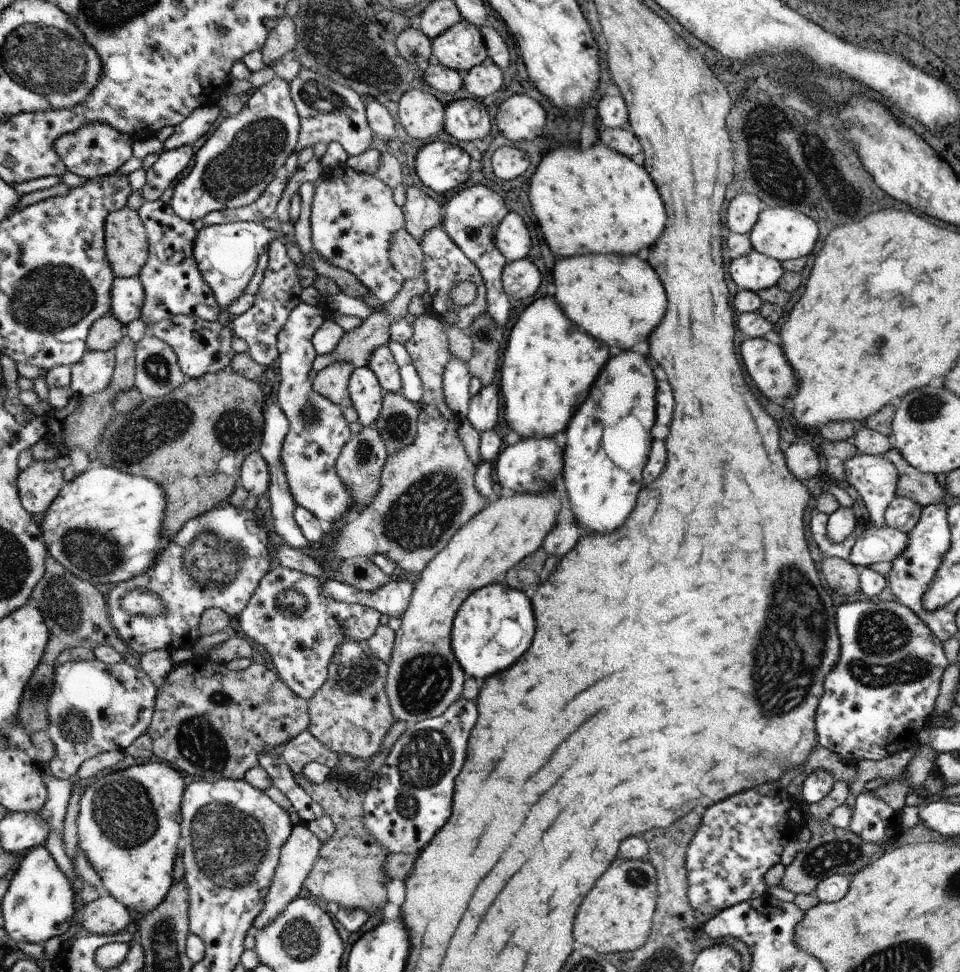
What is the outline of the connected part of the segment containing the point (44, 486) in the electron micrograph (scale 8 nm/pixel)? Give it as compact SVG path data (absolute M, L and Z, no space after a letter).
M54 460L34 461L21 472L18 488L24 509L28 513L39 518L52 508L63 491L62 486L66 484L62 472Z

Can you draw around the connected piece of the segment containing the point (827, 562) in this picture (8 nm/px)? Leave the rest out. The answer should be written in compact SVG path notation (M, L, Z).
M827 557L822 562L822 572L828 586L840 596L854 596L861 591L859 576L862 570L846 558Z

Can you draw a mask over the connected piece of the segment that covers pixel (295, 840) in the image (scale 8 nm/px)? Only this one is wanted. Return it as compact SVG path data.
M300 823L293 826L292 835L284 844L282 855L279 857L279 867L275 869L274 882L271 884L263 912L260 912L260 915L254 920L252 930L267 927L292 900L298 897L300 890L302 890L302 882L307 881L321 847L319 838L306 825Z

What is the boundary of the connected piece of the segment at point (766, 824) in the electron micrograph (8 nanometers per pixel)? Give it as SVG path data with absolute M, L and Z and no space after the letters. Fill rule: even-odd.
M749 789L708 808L685 859L688 901L698 924L705 925L721 911L743 901L762 897L768 888L765 874L781 862L785 846L798 836L804 824L804 815L784 793L761 796Z

